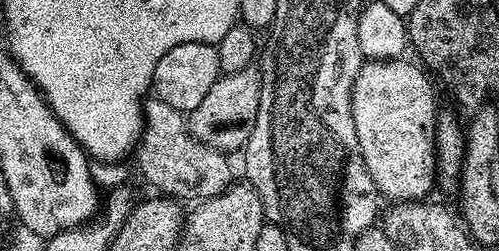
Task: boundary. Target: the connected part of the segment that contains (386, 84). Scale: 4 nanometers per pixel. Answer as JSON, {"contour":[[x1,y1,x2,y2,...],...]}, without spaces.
{"contour":[[404,60,363,62,352,85,352,125,356,125,356,141,360,141,364,165,372,173,379,196,387,195,393,201,422,201,436,184,435,84,417,62]]}

